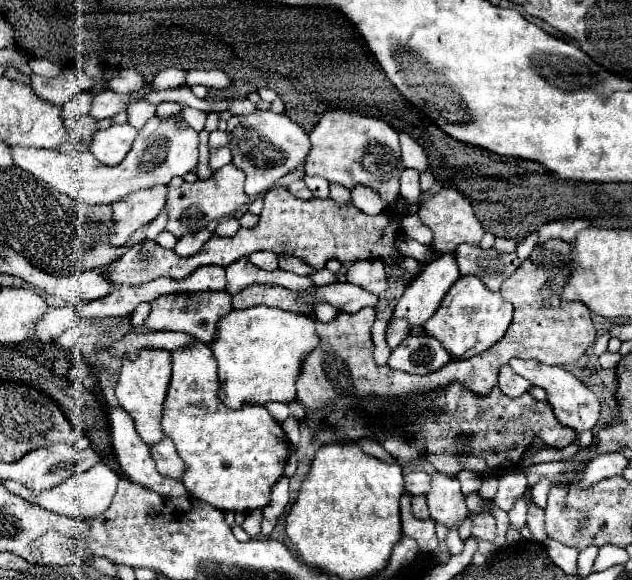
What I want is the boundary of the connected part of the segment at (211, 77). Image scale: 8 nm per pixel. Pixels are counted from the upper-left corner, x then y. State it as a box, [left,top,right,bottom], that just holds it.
[184,71,230,87]

